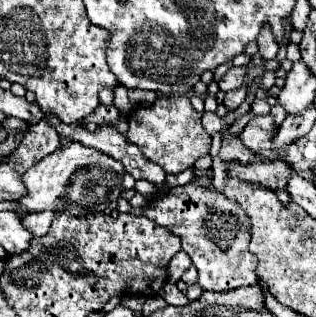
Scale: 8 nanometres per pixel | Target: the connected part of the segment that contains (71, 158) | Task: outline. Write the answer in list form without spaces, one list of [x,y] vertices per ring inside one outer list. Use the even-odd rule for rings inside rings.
[[[68,143],[54,151],[54,155],[46,155],[40,163],[34,163],[24,175],[22,181],[26,185],[26,195],[18,201],[20,209],[24,211],[66,211],[68,215],[88,215],[88,213],[102,213],[112,201],[116,201],[122,193],[122,177],[124,167],[116,159],[94,151],[92,147],[82,147],[82,143]],[[82,169],[82,183],[72,185],[78,181],[76,173]]]

